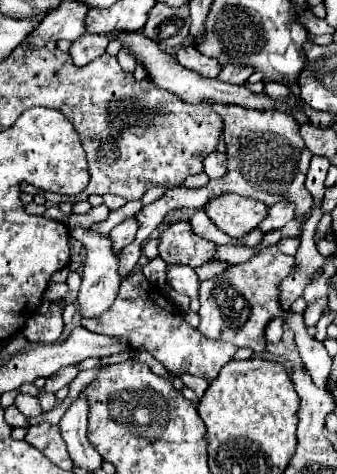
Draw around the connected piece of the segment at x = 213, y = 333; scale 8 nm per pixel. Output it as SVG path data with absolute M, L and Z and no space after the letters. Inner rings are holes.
M267 246L261 254L249 258L243 264L229 266L223 276L209 278L201 282L199 290L199 332L211 340L231 342L239 348L251 348L255 354L265 350L265 326L271 318L283 316L285 323L294 331L297 345L297 330L304 324L302 314L283 312L279 304L279 284L289 276L293 268L293 258L285 256L277 250L277 246Z

